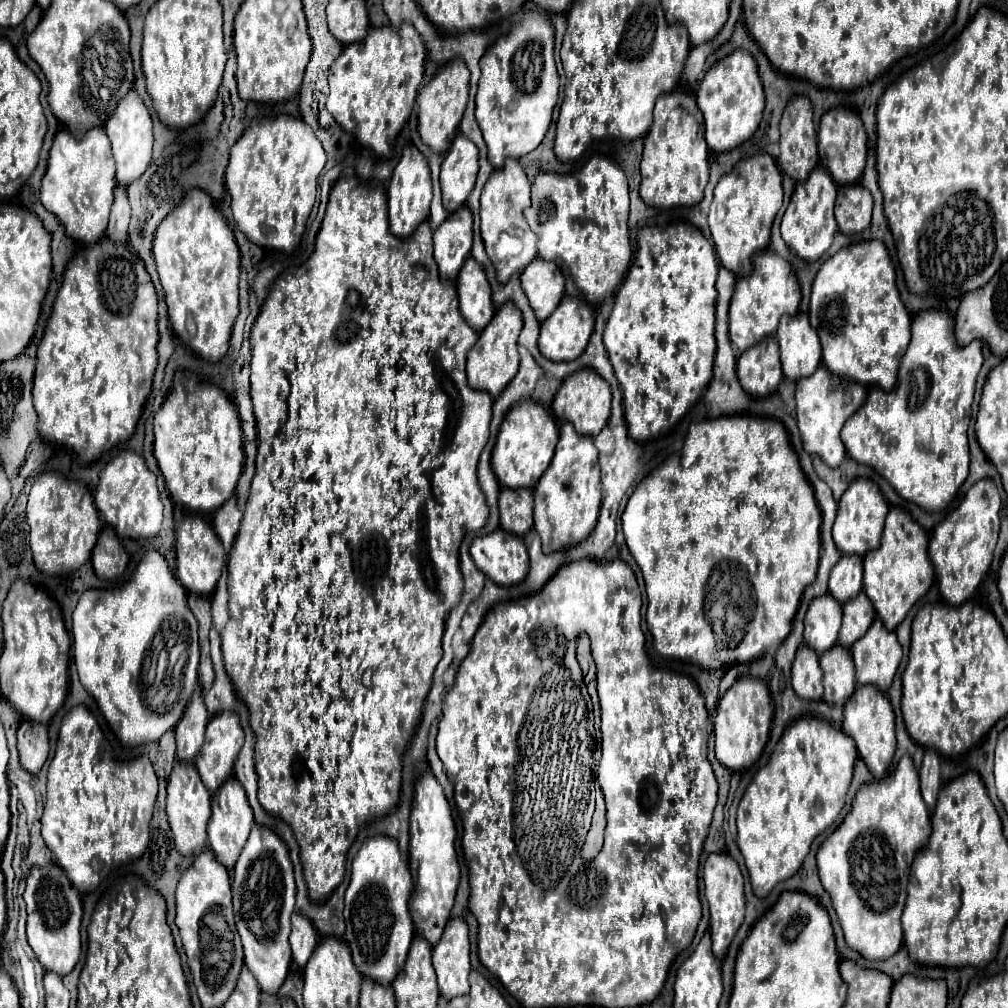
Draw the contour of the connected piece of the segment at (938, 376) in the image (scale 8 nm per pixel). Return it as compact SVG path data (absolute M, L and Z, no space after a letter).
M939 309L919 313L911 325L911 343L901 361L897 385L887 393L871 389L865 405L853 417L849 417L841 429L849 457L853 457L857 463L873 467L903 499L913 501L921 509L945 509L969 475L967 425L971 419L975 383L981 365L981 341L959 347L953 335L953 319L949 313Z

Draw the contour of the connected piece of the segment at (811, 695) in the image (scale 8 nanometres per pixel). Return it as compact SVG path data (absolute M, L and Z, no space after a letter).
M801 645L799 653L795 655L791 683L801 699L819 701L823 695L823 673L819 669L819 657L807 645Z

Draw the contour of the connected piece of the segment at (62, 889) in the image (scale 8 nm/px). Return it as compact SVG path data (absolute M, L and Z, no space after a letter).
M51 865L31 871L23 897L27 903L27 941L39 963L45 971L53 971L59 977L69 975L81 959L81 895L71 889L63 869L59 869L59 865Z

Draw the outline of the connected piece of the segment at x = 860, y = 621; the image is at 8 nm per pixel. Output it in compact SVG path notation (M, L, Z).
M859 593L855 601L847 601L847 605L843 605L843 625L839 631L839 645L851 649L851 645L867 633L875 617L877 617L875 609L865 593Z

